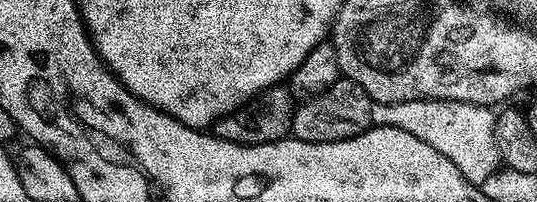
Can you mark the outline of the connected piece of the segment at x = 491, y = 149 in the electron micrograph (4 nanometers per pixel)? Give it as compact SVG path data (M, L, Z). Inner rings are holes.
M403 101L393 105L372 106L372 124L393 125L410 131L422 143L430 143L438 155L446 155L471 185L481 185L501 168L502 162L496 142L496 113L489 106L469 101Z

